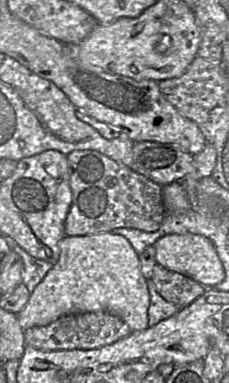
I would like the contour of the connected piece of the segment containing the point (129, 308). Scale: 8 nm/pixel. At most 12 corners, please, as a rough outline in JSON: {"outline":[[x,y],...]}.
{"outline":[[112,232],[66,236],[16,314],[24,330],[62,316],[148,324],[139,254]]}

